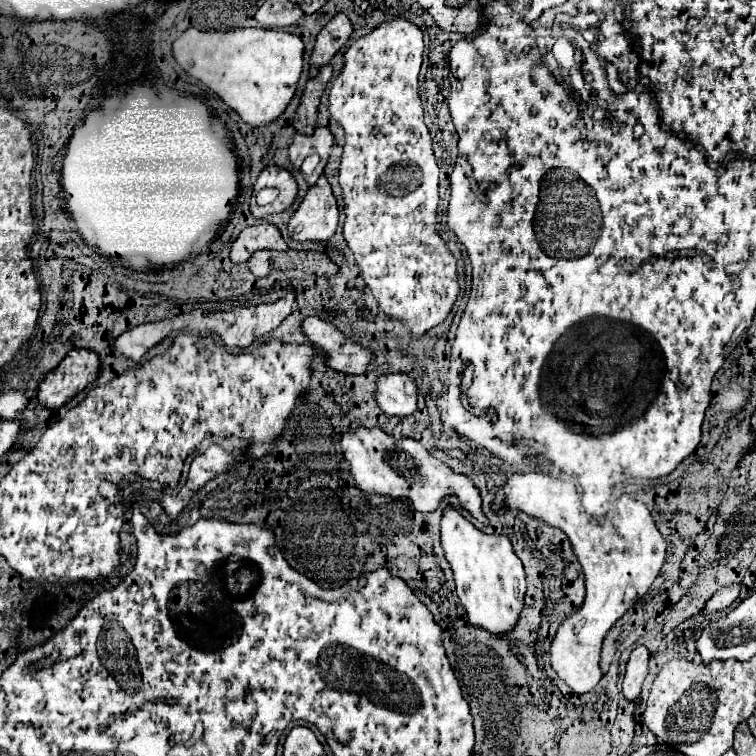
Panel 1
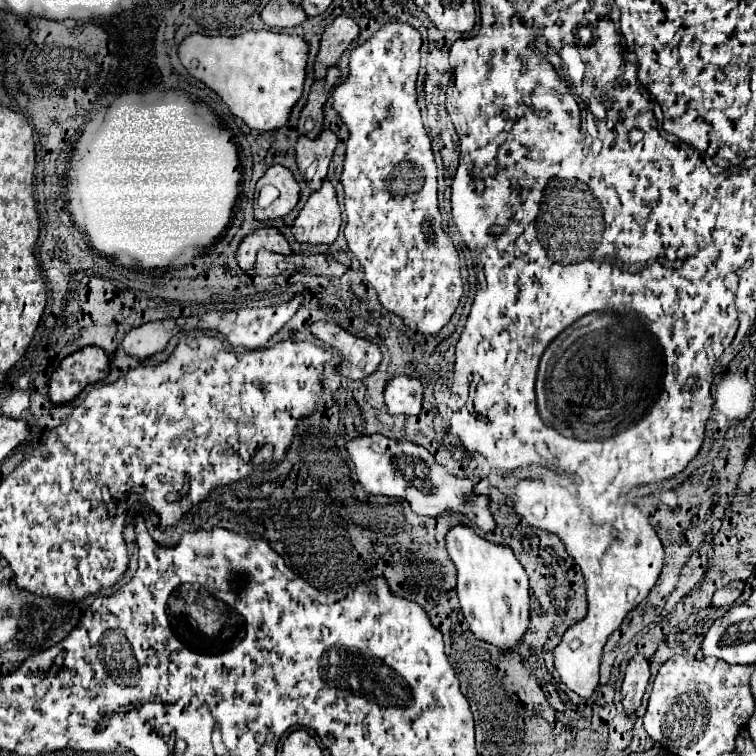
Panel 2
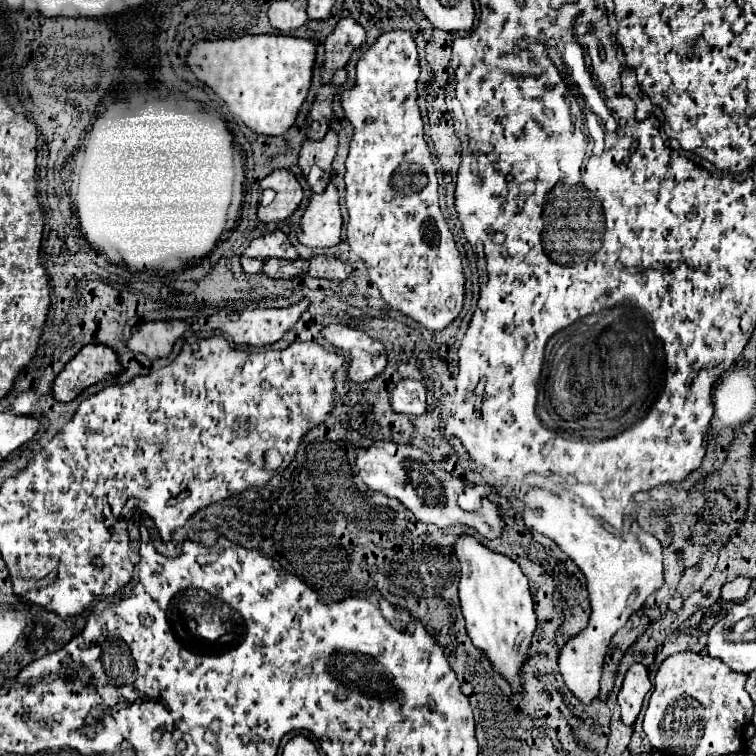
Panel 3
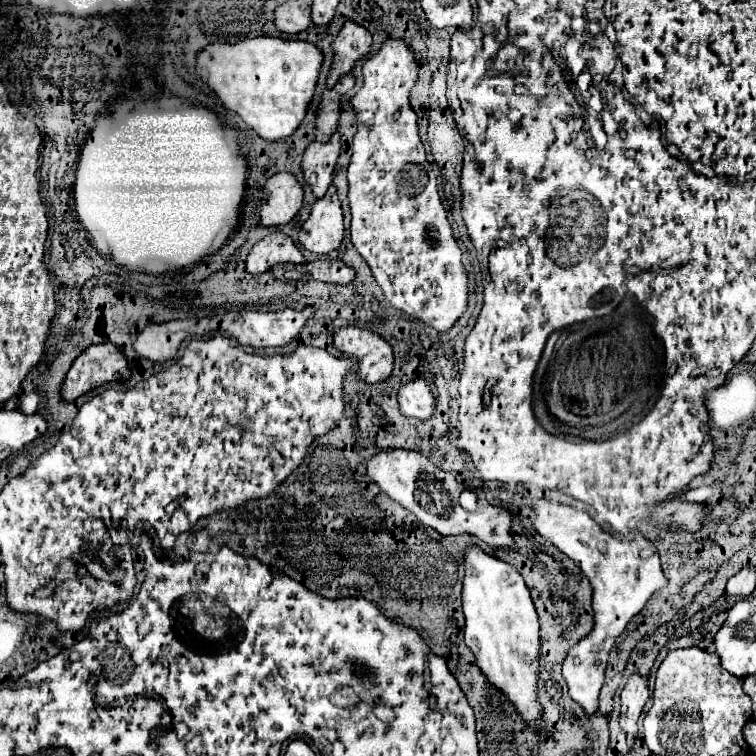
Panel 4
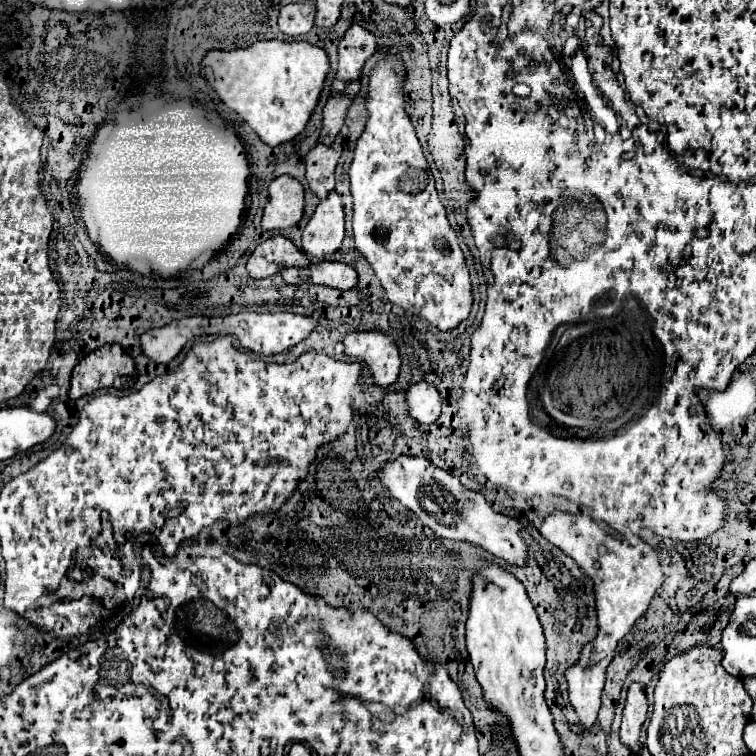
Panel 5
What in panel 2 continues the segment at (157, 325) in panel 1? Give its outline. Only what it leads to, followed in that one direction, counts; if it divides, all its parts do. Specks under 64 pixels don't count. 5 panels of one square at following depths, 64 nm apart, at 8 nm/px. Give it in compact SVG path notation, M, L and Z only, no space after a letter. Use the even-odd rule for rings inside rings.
M160 320L160 322L146 322L126 334L122 346L130 356L140 360L150 358L166 348L170 338L174 336L174 320Z

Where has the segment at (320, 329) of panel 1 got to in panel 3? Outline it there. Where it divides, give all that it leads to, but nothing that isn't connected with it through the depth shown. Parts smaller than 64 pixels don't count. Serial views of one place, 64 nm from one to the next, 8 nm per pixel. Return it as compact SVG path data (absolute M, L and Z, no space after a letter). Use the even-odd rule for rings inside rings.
M330 324L322 330L324 338L350 356L348 376L354 382L370 382L380 376L388 364L386 348L380 340L368 336L362 330L342 324Z

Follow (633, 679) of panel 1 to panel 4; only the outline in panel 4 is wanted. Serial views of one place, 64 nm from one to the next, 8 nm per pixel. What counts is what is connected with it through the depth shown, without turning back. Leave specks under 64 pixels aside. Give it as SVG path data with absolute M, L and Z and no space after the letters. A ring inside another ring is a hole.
M632 674L620 694L622 710L620 710L620 728L626 736L636 738L638 734L638 718L644 710L644 704L648 702L648 680L640 674Z

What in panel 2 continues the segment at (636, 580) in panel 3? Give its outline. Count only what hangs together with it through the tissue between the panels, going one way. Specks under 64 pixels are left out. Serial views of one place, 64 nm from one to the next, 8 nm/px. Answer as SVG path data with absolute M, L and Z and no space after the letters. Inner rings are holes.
M522 480L516 486L516 494L518 502L514 504L514 510L530 526L556 534L564 542L566 552L582 568L588 590L588 616L580 624L568 628L564 640L554 650L554 666L562 682L586 700L598 688L600 658L608 636L658 582L664 566L662 542L648 518L644 518L642 512L631 503L624 503L623 506L624 534L616 534L598 532L598 524L586 524L586 514L582 512L576 496L564 486L542 480Z

